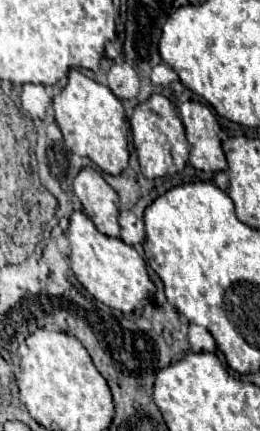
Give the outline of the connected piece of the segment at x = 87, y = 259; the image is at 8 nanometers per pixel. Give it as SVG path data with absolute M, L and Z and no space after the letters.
M74 211L70 215L70 229L66 231L70 241L70 267L84 289L104 305L118 309L122 313L134 311L150 293L154 293L154 283L146 271L146 261L138 251L126 245L122 239L108 237L100 233L88 215Z

